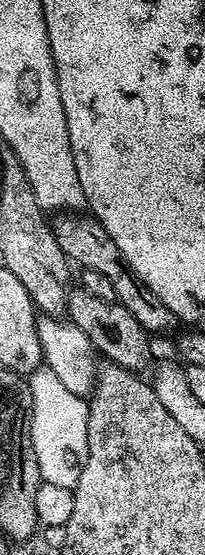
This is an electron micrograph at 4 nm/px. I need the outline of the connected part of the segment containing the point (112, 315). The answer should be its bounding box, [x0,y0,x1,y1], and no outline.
[67,287,152,371]

